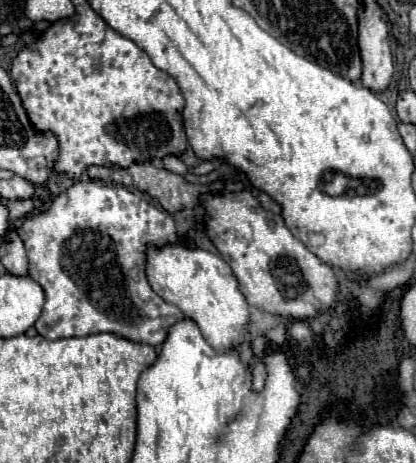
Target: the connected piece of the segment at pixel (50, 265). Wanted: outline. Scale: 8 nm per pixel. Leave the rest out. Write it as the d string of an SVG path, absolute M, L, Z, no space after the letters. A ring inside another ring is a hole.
M101 181L75 183L73 187L57 195L57 199L51 203L47 211L25 217L25 221L17 227L17 235L21 237L27 251L29 275L43 287L45 293L43 311L35 321L35 329L45 339L83 337L107 331L111 335L131 339L133 343L151 343L151 347L159 349L159 345L163 345L163 341L167 339L169 327L183 319L179 307L163 301L153 289L149 293L149 281L145 277L147 247L165 247L179 243L175 221L169 213L159 211L155 205L145 201L141 195L129 191L127 187ZM101 287L103 311L97 311L101 309L97 307Z

